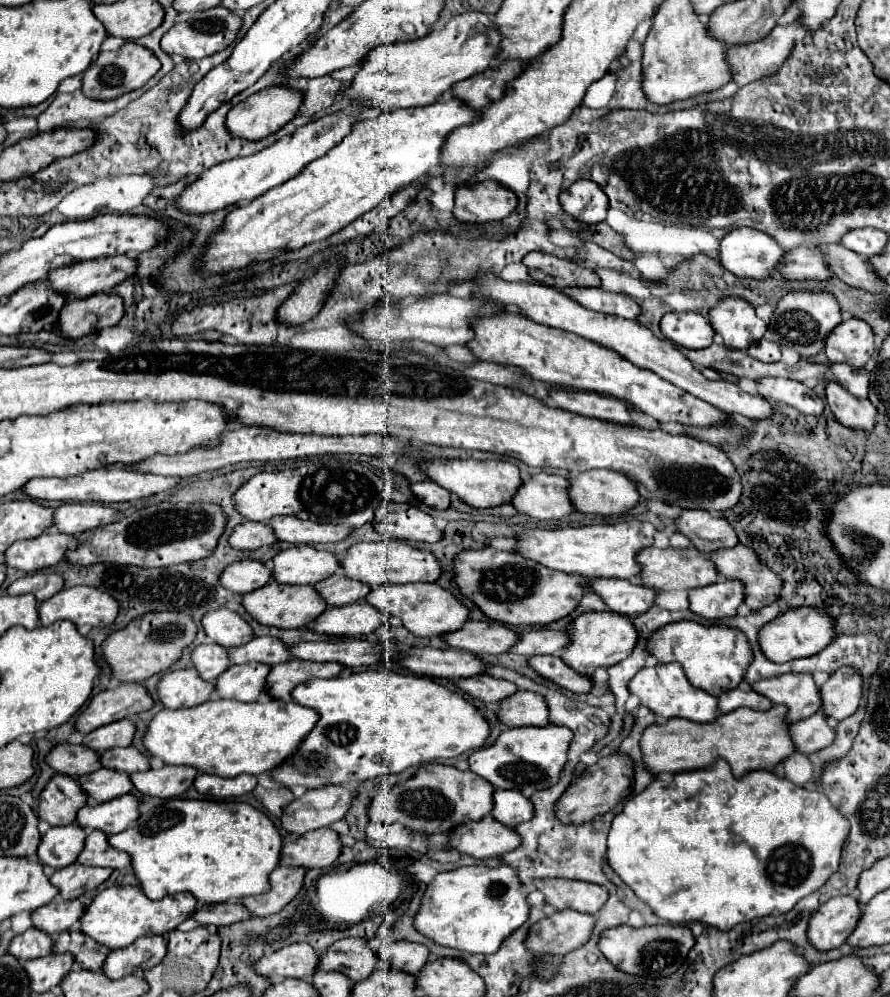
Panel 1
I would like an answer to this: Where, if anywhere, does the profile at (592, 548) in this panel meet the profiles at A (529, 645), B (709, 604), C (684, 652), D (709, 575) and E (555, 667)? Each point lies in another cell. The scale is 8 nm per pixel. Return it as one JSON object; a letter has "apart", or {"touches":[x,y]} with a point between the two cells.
{"A":"apart","B":"apart","C":"apart","D":{"touches":[640,563]},"E":"apart"}

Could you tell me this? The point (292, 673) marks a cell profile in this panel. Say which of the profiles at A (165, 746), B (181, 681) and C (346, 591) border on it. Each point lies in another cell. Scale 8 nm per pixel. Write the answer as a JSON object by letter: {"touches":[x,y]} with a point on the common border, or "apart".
{"A":{"touches":[280,700]},"B":"apart","C":"apart"}

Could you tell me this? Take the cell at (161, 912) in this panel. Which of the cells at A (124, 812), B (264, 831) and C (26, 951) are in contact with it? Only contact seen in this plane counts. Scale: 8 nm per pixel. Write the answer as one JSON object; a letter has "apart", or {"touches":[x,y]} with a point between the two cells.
{"A":"apart","B":{"touches":[169,895]},"C":"apart"}

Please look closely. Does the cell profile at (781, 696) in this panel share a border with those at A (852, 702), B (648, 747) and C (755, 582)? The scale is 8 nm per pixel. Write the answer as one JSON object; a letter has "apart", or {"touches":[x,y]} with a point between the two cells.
{"A":{"touches":[821,698]},"B":{"touches":[787,711]},"C":"apart"}

